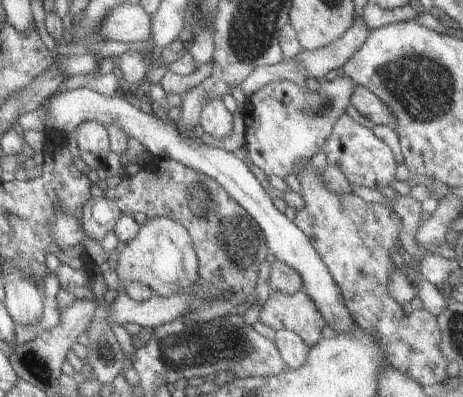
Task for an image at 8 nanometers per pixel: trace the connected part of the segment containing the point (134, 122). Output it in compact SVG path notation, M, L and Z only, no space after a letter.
M71 86L70 89L52 94L52 97L44 102L44 130L56 130L56 132L70 135L74 127L84 120L96 120L105 127L108 124L112 124L112 126L116 124L120 130L124 130L128 134L128 138L134 138L142 144L145 150L152 154L152 157L169 158L216 181L225 190L225 193L233 198L233 201L237 202L260 227L267 252L272 254L276 261L283 262L288 268L298 272L298 276L302 280L304 294L307 294L308 298L312 300L312 304L320 312L325 324L334 332L344 332L344 330L348 332L352 328L356 328L356 330L360 328L348 314L338 286L332 280L324 263L314 252L306 235L300 232L294 223L284 216L283 212L278 212L274 208L272 199L260 185L259 179L254 177L248 169L248 165L244 164L238 155L222 148L208 146L194 138L182 136L172 122L164 117L158 118L140 112L134 103L128 103L121 96L106 96L86 87L73 88Z

